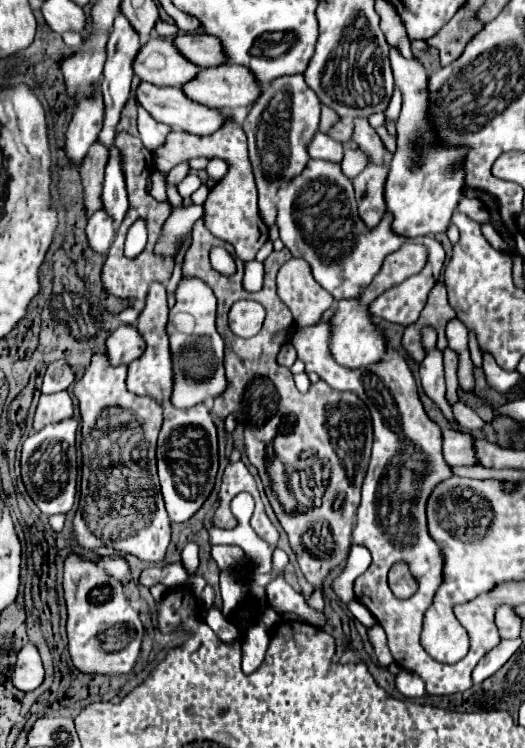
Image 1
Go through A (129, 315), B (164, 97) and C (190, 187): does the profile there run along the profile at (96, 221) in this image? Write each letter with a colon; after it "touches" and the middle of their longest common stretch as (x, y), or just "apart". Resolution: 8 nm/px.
A: apart
B: apart
C: apart

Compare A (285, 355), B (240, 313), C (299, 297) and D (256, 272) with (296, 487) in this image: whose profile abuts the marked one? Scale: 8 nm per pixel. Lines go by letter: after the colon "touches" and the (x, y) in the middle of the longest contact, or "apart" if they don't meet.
A: touches (277, 356)
B: touches (262, 319)
C: touches (278, 293)
D: touches (243, 280)

